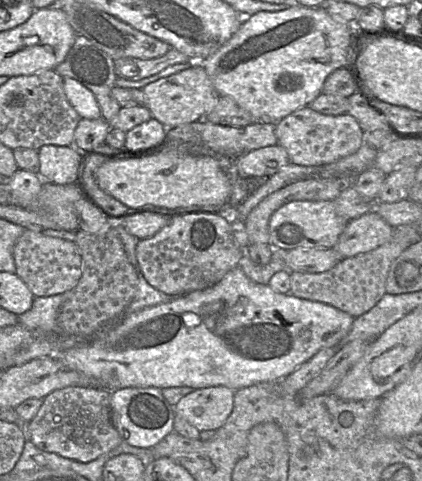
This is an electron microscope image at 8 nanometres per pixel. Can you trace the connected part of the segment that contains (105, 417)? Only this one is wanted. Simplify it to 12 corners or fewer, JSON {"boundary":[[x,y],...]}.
{"boundary":[[65,387],[24,424],[40,450],[89,462],[123,440],[111,392]]}

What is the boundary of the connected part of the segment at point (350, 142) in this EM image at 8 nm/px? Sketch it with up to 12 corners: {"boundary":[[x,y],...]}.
{"boundary":[[303,107],[275,124],[290,162],[323,166],[365,133],[348,113]]}

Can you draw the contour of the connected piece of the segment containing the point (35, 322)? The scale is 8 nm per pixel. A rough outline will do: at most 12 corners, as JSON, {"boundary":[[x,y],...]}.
{"boundary":[[64,294],[35,297],[18,322],[54,334]]}

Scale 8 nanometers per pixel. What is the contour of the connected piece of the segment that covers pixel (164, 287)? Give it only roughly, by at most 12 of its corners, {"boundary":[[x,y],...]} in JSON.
{"boundary":[[191,212],[136,246],[138,271],[180,296],[220,281],[245,249],[218,212]]}

